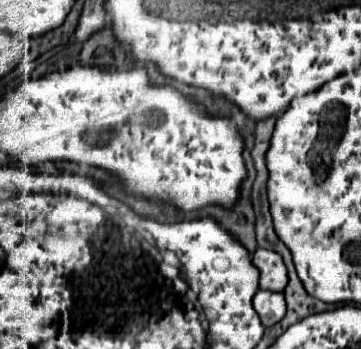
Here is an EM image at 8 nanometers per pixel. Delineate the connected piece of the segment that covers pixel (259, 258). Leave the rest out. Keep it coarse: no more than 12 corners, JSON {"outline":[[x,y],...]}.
{"outline":[[265,248],[253,254],[259,288],[283,292],[283,258]]}

